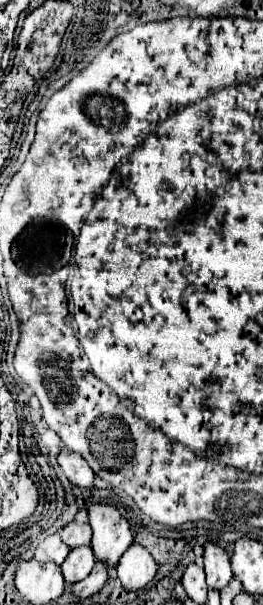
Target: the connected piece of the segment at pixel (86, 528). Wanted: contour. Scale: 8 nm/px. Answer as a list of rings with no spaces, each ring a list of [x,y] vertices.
[[[68,523],[62,531],[62,541],[70,547],[70,549],[76,549],[80,545],[90,545],[90,539],[92,539],[92,527],[88,523]]]

